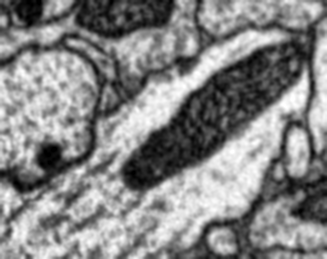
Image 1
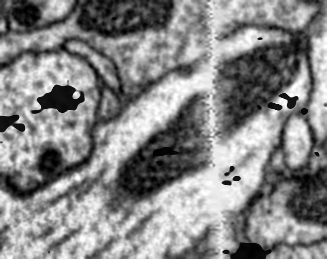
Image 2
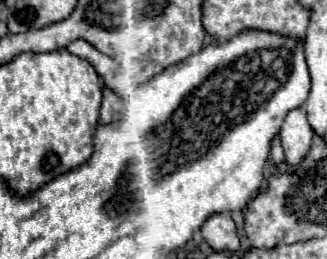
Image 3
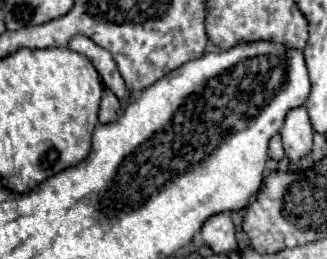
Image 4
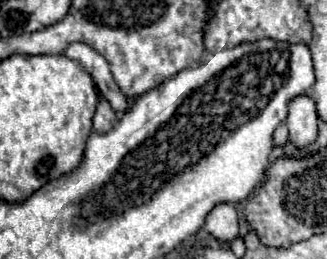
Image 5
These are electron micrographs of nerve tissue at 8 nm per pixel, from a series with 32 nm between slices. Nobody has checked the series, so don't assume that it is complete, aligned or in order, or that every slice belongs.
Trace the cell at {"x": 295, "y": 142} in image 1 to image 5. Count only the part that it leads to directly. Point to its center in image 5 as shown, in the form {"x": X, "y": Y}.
{"x": 302, "y": 116}

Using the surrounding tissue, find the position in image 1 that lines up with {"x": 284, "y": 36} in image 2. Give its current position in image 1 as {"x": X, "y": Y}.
{"x": 284, "y": 40}

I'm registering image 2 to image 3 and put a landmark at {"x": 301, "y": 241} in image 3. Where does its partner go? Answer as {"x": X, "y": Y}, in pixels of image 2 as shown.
{"x": 302, "y": 241}

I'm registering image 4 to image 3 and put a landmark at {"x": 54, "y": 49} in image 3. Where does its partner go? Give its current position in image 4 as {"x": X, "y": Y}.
{"x": 53, "y": 45}

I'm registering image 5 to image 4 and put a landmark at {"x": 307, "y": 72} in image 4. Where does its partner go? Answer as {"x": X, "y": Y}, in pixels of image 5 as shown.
{"x": 312, "y": 65}

